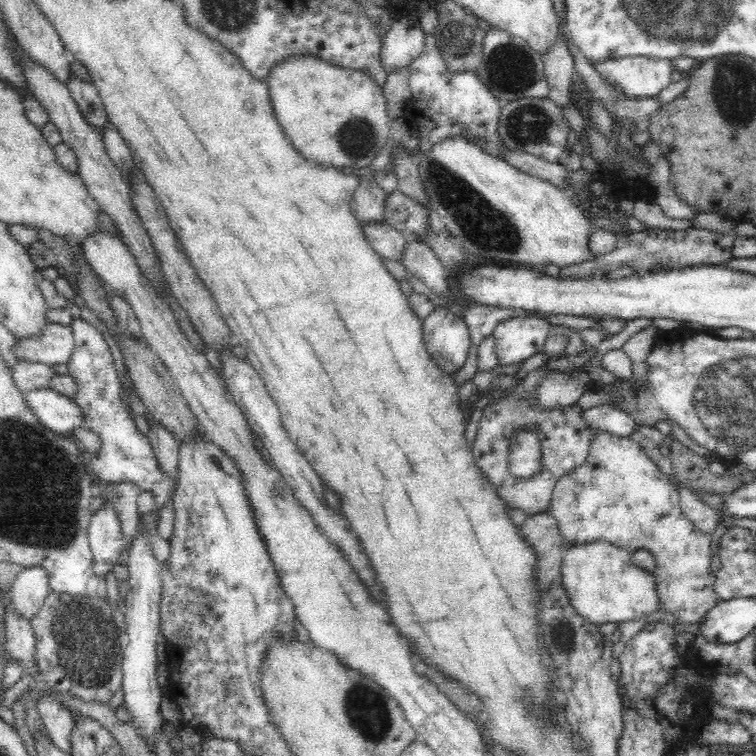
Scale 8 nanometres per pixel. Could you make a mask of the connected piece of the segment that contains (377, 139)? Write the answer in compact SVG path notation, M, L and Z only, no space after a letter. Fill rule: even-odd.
M294 56L278 62L264 81L268 85L274 116L283 133L292 146L313 165L337 169L345 166L364 168L370 165L388 140L388 127L392 120L387 112L383 88L364 71L342 68L315 56Z

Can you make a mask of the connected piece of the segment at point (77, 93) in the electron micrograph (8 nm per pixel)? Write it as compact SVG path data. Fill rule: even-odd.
M70 71L70 78L68 78L66 86L84 115L86 122L96 130L102 131L102 128L108 124L109 118L108 113L105 111L103 100L94 85L90 82L82 81Z

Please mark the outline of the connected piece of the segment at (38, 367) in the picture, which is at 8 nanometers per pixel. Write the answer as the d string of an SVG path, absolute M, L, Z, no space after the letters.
M24 361L11 366L11 375L16 388L22 393L34 389L48 388L54 369L42 362Z

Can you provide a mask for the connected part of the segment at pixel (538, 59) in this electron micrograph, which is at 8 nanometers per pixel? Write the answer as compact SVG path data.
M490 27L483 38L482 62L475 70L478 78L490 89L499 100L500 106L506 106L511 100L528 97L531 99L548 96L548 82L543 69L543 56L526 43L498 27Z

